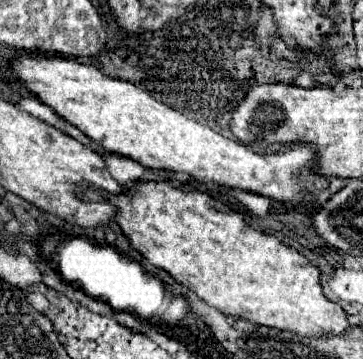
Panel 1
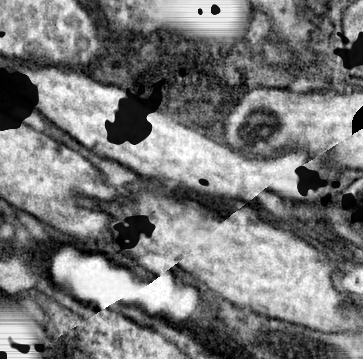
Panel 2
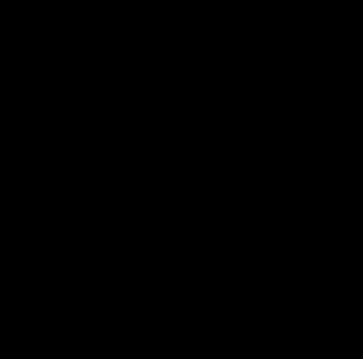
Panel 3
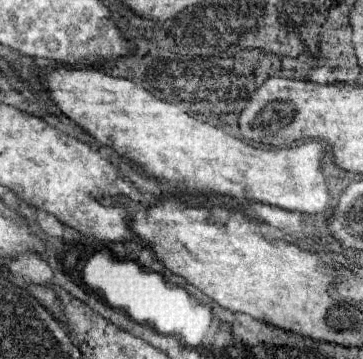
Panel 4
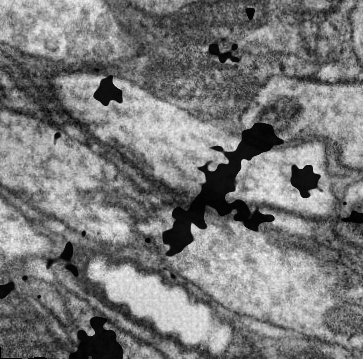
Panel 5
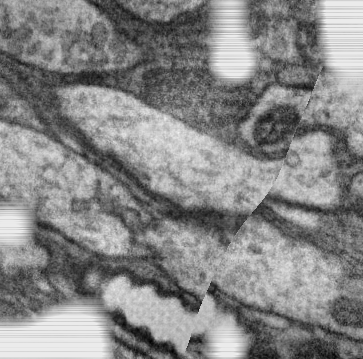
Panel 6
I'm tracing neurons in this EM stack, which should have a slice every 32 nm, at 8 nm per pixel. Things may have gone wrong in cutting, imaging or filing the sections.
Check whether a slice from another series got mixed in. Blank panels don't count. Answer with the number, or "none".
none

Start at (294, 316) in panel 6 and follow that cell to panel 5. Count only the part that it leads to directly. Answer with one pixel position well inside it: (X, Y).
(230, 259)

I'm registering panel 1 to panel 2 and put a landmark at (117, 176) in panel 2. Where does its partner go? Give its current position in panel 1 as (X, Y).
(127, 170)

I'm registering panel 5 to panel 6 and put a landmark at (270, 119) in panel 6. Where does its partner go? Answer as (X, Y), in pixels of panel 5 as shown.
(274, 109)

